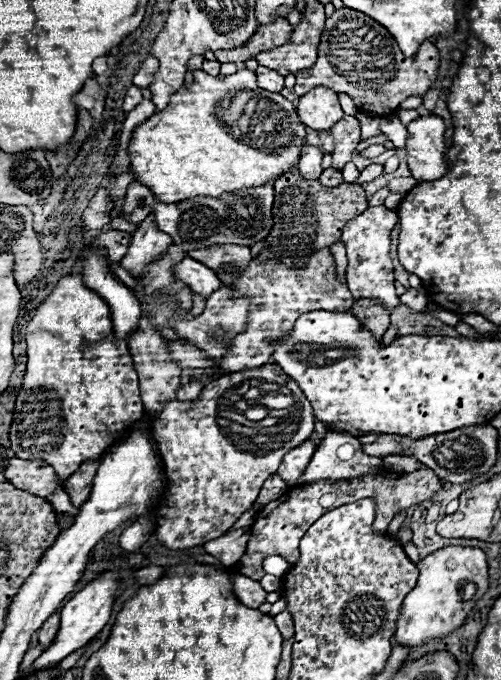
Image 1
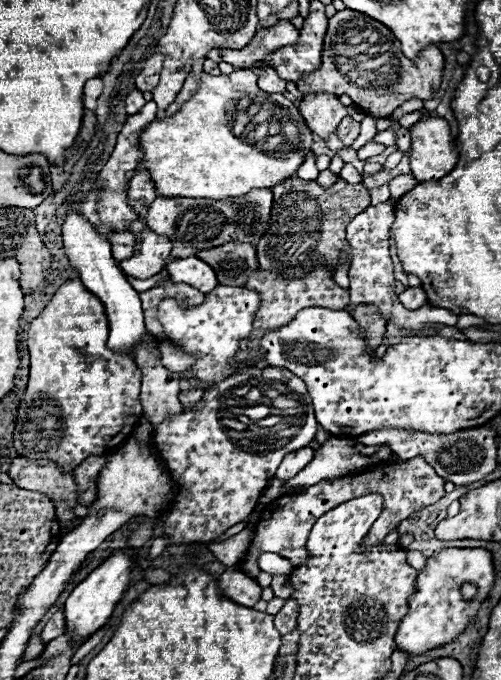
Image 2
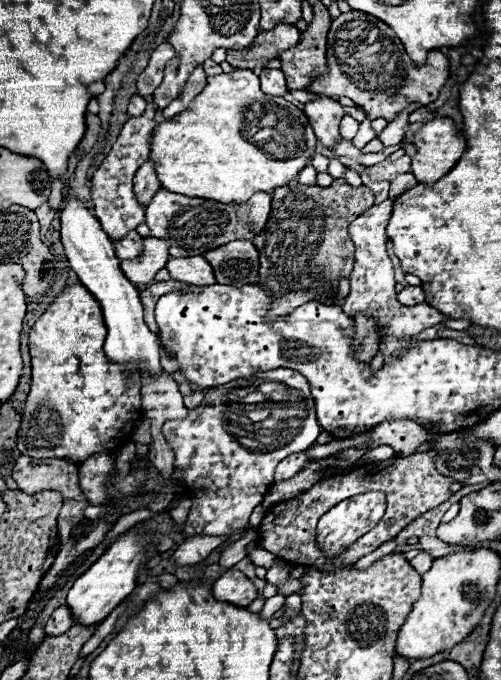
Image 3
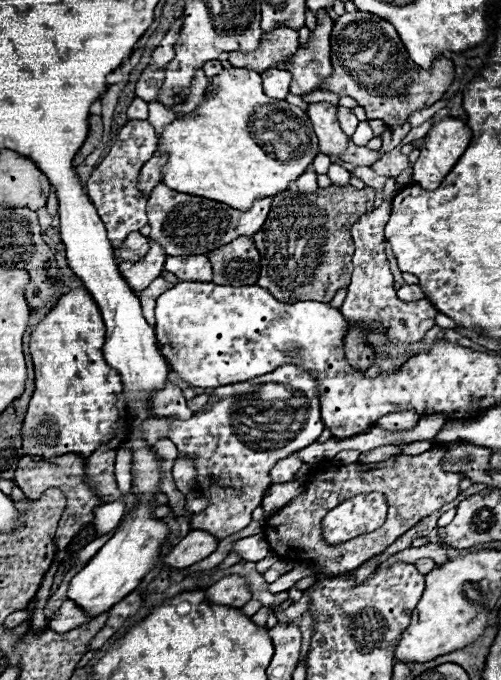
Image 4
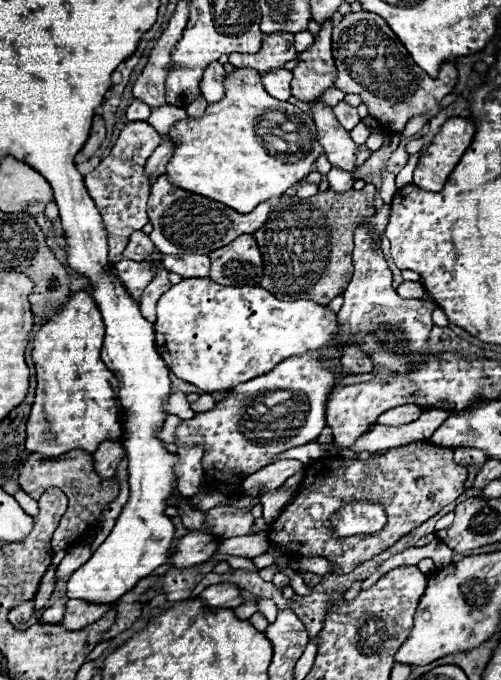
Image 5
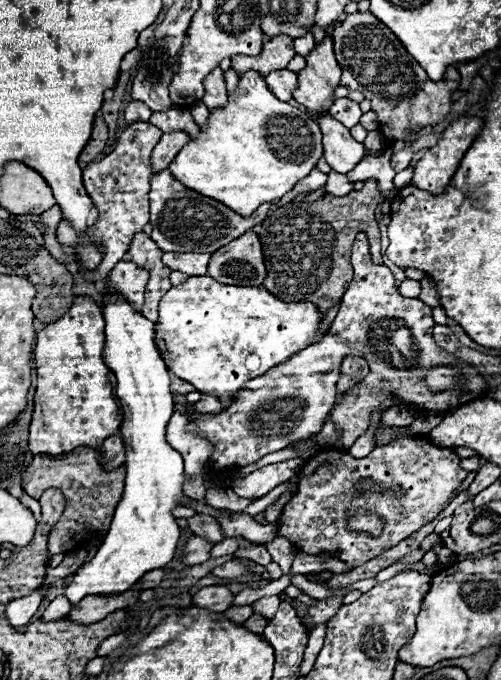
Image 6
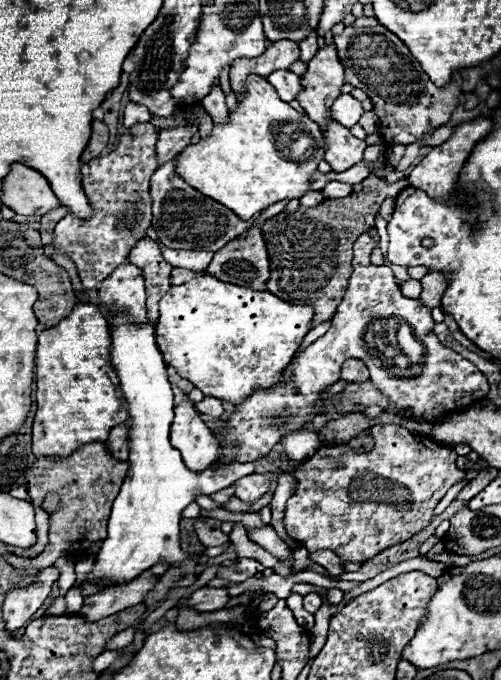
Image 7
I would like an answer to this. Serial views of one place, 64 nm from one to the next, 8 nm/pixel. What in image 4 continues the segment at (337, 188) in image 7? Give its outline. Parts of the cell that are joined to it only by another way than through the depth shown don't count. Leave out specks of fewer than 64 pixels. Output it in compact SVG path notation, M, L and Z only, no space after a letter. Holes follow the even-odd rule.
M340 166L340 168L330 168L328 170L328 178L332 180L332 184L334 186L350 186L350 172L344 168L344 166Z

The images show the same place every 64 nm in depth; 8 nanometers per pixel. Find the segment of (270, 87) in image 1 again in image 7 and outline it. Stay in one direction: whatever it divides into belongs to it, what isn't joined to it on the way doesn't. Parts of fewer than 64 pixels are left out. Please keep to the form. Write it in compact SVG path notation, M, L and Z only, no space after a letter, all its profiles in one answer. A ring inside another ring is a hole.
M276 70L272 72L272 76L268 76L268 82L278 90L280 98L284 102L292 102L296 100L298 92L302 90L302 80L300 76L288 72L288 70Z

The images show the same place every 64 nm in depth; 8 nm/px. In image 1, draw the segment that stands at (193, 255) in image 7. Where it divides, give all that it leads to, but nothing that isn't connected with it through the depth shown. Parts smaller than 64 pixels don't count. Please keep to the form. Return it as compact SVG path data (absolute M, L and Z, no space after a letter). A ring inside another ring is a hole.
M186 256L180 264L174 266L174 276L176 280L182 280L192 292L208 298L216 288L220 288L220 280L214 274L212 268L204 266L202 262Z

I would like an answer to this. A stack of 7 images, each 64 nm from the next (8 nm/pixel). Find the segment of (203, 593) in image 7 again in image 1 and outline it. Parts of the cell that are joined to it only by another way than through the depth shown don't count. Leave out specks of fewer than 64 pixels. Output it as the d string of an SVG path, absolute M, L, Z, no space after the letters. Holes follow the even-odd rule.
M234 574L232 576L232 582L234 582L234 596L248 608L258 608L260 604L266 602L266 592L262 590L260 582L256 580L250 580L248 576L240 576L240 574Z

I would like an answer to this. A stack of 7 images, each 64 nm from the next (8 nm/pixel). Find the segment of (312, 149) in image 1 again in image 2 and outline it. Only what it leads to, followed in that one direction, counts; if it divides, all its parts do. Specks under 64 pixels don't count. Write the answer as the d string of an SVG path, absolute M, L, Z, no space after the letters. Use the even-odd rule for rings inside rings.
M310 152L308 156L306 156L306 160L304 160L304 164L298 168L298 178L302 178L302 180L316 180L318 178L318 174L320 174L320 170L316 168L316 164L314 164L314 152Z

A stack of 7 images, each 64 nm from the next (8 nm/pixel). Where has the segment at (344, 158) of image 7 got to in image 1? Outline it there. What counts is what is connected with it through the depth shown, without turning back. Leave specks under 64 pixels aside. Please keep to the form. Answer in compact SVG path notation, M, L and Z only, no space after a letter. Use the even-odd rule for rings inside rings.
M314 88L312 92L300 96L296 110L302 124L316 132L328 132L344 116L338 94L328 88Z

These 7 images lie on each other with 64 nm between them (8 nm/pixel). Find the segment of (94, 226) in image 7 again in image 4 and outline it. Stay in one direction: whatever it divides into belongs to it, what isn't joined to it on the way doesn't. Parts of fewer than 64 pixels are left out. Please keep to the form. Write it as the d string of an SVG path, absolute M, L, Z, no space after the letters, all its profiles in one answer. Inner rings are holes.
M128 120L124 128L118 134L118 140L114 142L110 154L96 166L96 170L88 178L88 196L94 202L102 222L108 230L108 240L114 250L122 246L126 236L134 230L140 230L148 224L146 218L146 196L138 190L138 176L140 168L146 160L152 158L152 154L158 148L158 136L154 128L148 124L148 120Z

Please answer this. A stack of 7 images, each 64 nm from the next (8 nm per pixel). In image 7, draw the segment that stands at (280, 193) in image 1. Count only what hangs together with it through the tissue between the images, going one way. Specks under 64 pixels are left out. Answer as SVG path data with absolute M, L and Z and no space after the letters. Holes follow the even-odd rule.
M374 174L362 184L362 192L324 200L314 208L298 208L292 214L282 212L260 226L270 258L270 280L266 288L286 302L312 306L312 328L334 316L344 290L348 288L352 274L352 244L356 242L356 236L374 228L374 216L378 214L380 204L386 198L396 198L404 190L404 180L388 184Z

